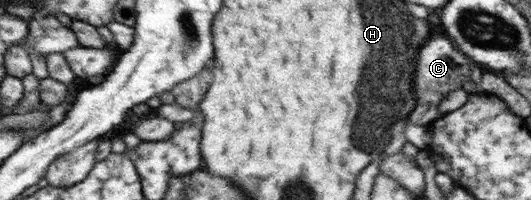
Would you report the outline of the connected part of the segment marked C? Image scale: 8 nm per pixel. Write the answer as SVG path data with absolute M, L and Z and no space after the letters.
M448 37L435 38L435 40L425 42L423 50L419 50L417 70L414 72L413 91L417 101L414 109L407 114L408 123L430 126L434 121L438 121L438 118L442 116L437 109L439 102L445 98L447 92L459 90L464 82L470 80L469 70L471 70L471 60L465 58L465 54L462 54Z

